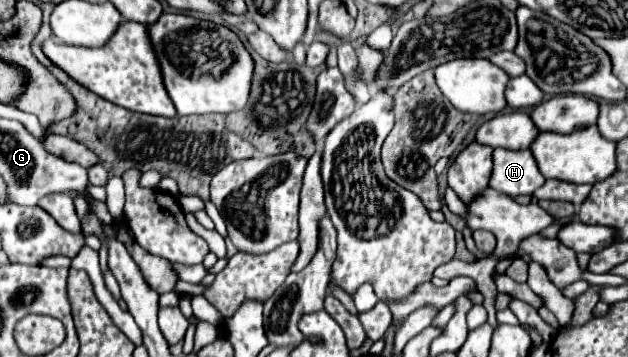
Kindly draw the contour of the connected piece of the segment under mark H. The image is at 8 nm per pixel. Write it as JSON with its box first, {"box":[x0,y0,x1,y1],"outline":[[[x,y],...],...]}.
{"box":[490,151,544,195],"outline":[[[494,151],[494,173],[490,187],[514,195],[532,195],[540,185],[544,185],[544,175],[538,171],[536,159],[530,151]]]}

